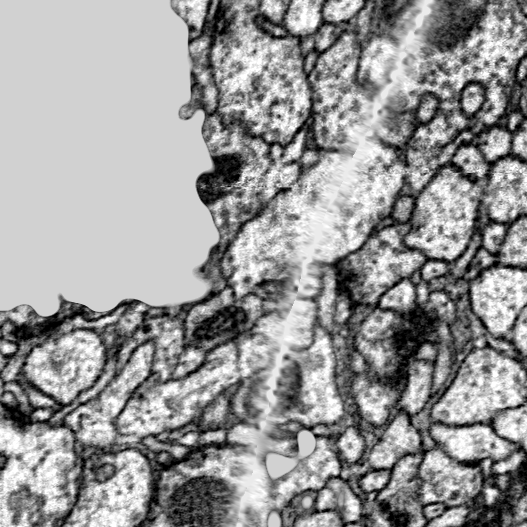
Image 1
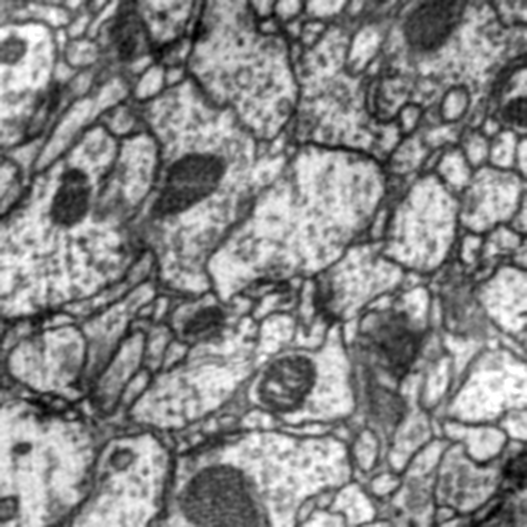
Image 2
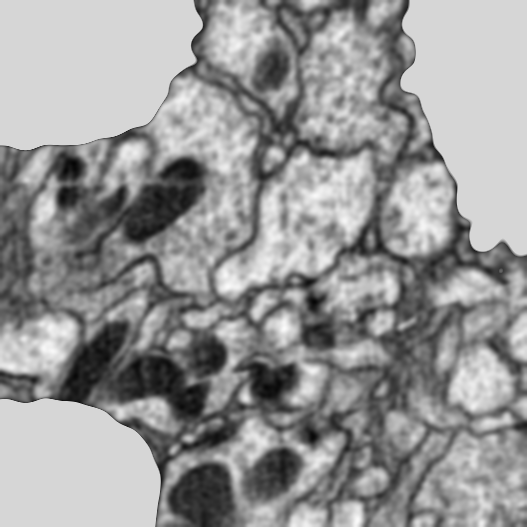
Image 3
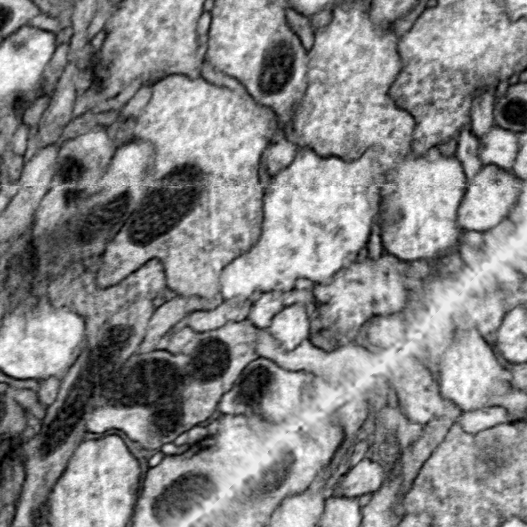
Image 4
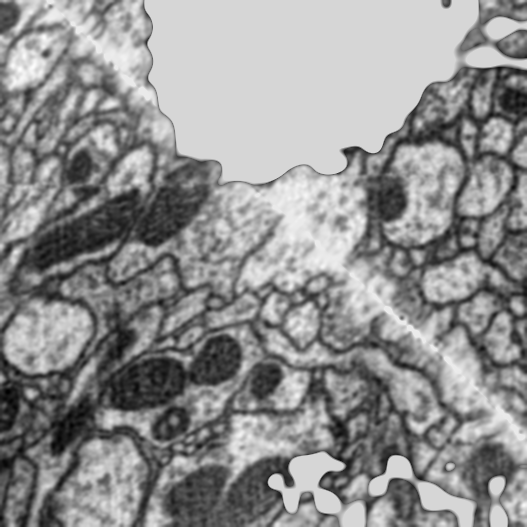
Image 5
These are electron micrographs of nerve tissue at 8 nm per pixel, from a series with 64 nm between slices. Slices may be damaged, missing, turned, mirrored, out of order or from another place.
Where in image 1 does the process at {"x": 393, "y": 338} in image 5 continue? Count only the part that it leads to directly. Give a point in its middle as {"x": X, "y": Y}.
{"x": 401, "y": 298}

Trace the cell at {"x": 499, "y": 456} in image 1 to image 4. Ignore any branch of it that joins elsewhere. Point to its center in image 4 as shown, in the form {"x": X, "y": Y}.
{"x": 420, "y": 400}

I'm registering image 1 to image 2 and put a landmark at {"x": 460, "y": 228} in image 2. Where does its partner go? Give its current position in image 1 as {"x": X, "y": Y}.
{"x": 480, "y": 216}

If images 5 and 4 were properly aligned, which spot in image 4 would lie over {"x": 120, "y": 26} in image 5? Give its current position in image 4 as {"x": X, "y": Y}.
{"x": 120, "y": 36}

